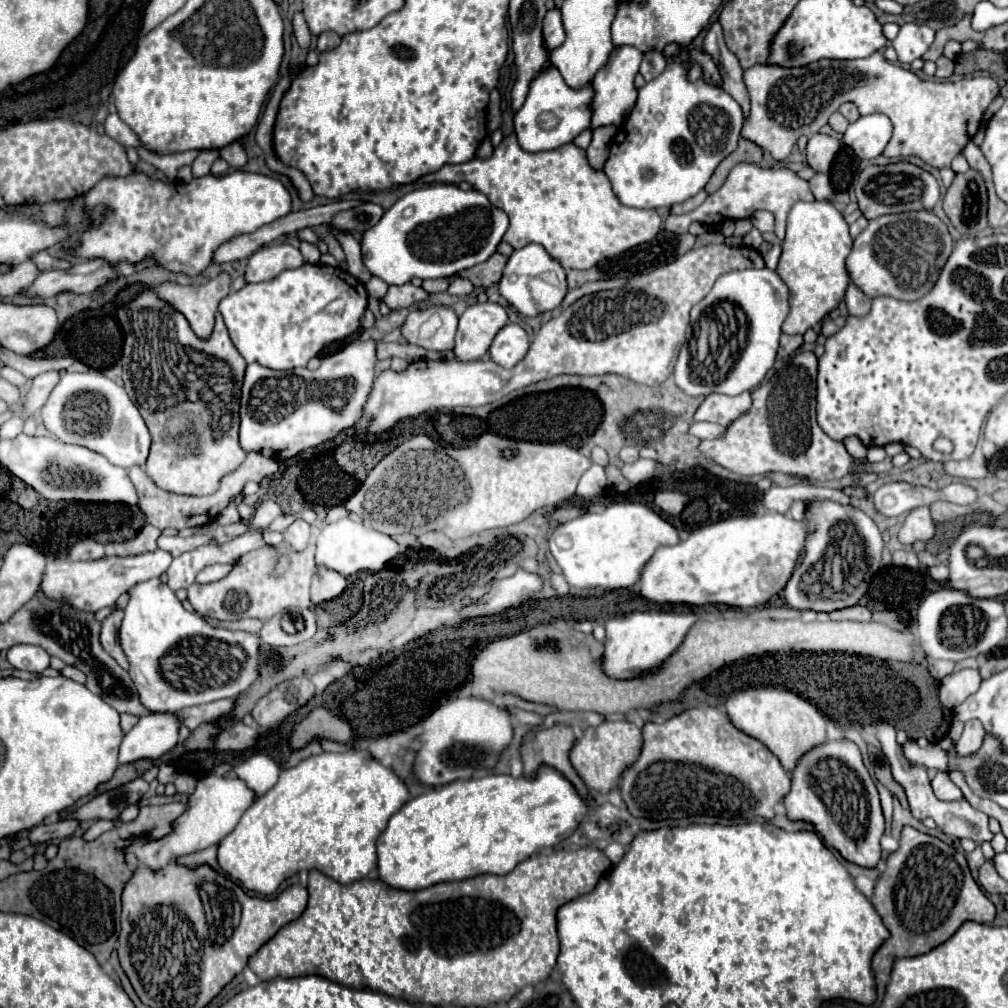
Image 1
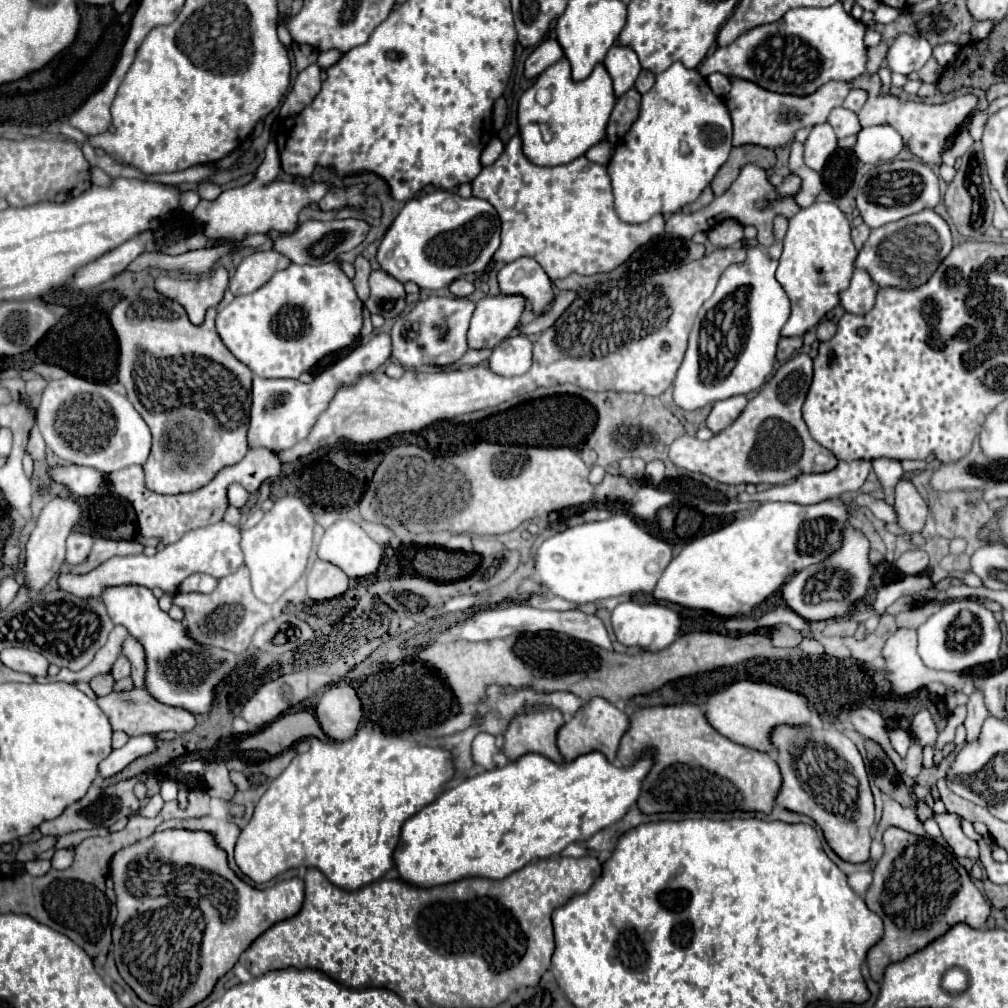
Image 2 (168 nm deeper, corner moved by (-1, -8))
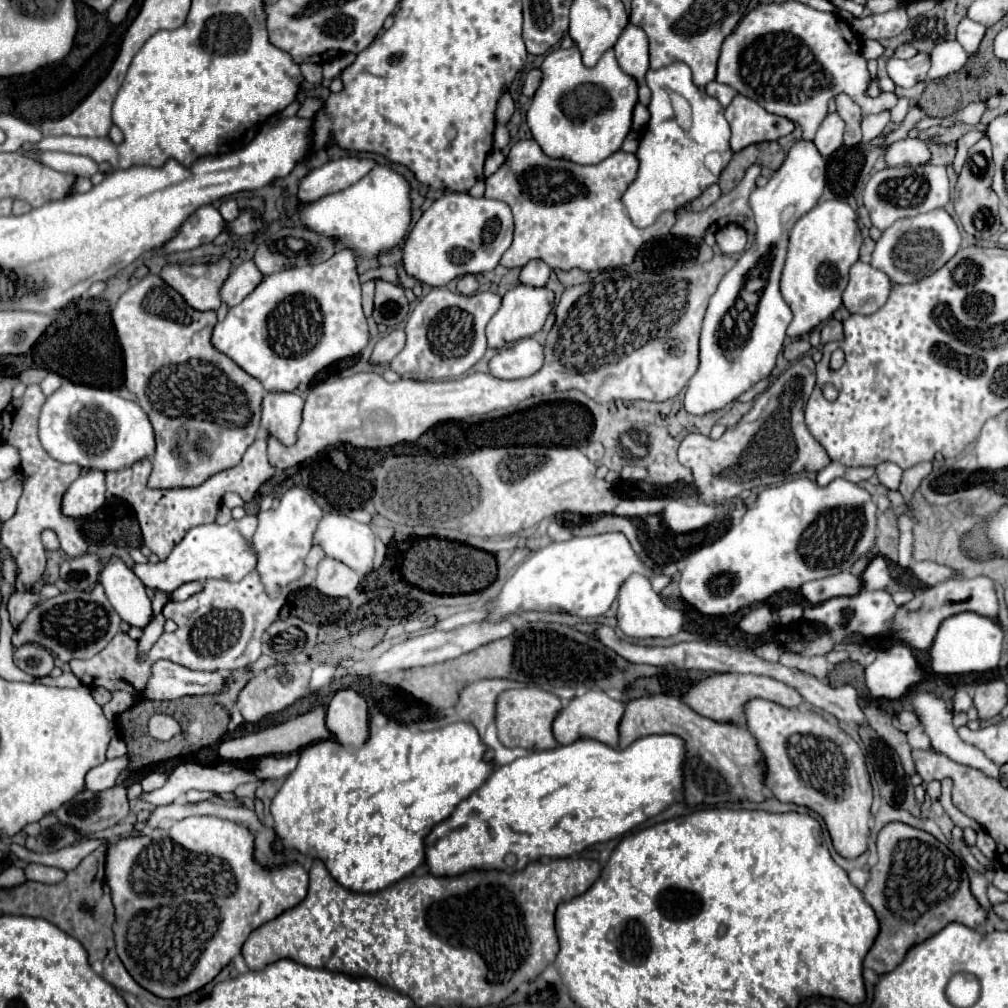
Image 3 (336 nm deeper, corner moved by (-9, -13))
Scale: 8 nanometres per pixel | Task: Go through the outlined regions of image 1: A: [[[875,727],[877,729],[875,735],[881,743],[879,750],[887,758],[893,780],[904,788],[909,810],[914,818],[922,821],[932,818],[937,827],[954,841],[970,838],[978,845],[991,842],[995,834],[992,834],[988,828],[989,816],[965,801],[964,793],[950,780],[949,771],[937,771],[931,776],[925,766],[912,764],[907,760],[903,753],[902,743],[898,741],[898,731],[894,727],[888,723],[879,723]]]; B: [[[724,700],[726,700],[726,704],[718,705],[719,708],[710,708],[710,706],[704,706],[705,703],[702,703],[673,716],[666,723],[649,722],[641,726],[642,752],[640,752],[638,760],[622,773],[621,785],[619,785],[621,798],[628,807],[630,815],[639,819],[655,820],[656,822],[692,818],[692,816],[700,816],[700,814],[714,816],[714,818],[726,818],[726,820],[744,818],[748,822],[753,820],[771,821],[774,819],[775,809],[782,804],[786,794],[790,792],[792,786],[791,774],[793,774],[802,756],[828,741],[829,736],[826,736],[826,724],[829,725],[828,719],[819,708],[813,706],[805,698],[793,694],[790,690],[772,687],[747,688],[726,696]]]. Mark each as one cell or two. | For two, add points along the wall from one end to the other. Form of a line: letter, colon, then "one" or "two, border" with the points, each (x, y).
A: two, border (931, 776), (931, 788), (938, 798), (949, 801), (964, 801)
B: two, border (721, 705), (729, 719), (739, 729), (758, 739), (790, 774)

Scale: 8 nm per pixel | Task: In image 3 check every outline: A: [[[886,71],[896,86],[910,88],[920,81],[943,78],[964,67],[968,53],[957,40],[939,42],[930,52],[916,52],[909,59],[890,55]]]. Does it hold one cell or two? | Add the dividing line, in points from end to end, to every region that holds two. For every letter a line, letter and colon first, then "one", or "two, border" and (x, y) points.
A: two, border (930, 52), (930, 66), (927, 69), (928, 79)

